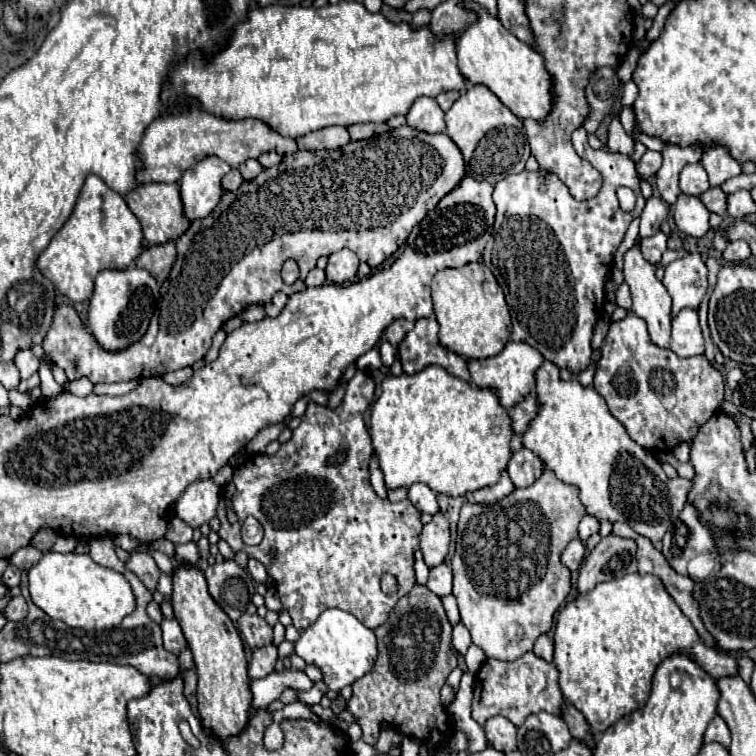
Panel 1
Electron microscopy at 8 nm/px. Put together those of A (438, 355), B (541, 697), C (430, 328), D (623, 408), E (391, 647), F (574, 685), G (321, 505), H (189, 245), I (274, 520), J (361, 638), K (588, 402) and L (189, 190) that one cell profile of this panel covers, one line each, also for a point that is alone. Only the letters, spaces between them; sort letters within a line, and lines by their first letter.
A C
B
D
E
F
G I
H
J
K
L

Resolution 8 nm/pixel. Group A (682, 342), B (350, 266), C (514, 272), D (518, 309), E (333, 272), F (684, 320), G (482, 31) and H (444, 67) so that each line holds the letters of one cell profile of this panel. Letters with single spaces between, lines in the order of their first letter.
A F
B E
C D
G
H

